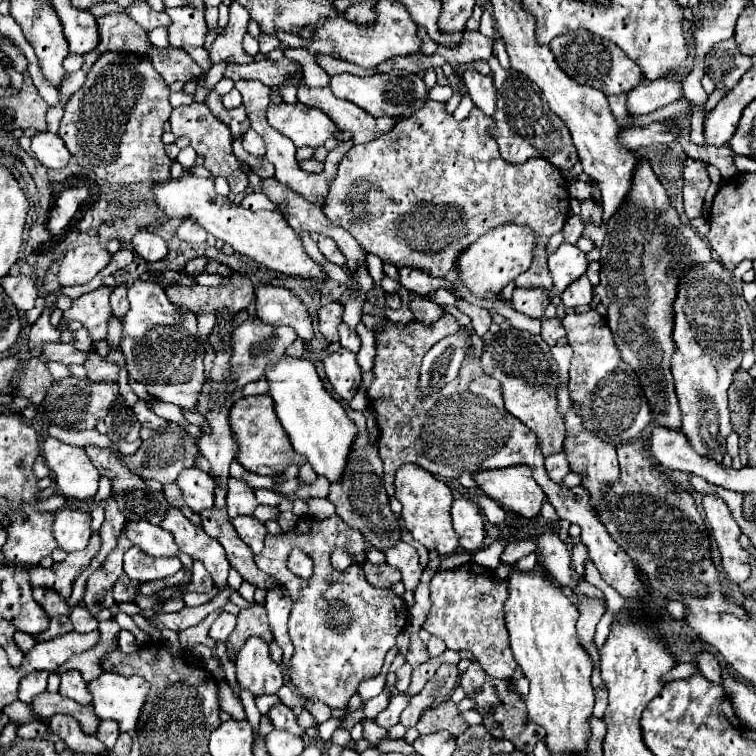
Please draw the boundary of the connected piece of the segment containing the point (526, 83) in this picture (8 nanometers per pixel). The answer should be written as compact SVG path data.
M512 70L512 90L498 90L498 108L494 112L494 120L496 140L506 162L524 164L526 160L540 156L560 170L568 170L578 162L576 148L564 122L548 108L540 88L536 88L536 84L532 84L526 76L520 76L516 70Z

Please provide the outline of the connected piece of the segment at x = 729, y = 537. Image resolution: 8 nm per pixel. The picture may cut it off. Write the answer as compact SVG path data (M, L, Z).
M714 494L702 496L702 508L712 526L712 534L716 538L718 550L722 554L722 568L726 578L732 584L742 584L750 576L750 562L748 562L748 552L738 542L742 534L738 524L734 522L726 504Z

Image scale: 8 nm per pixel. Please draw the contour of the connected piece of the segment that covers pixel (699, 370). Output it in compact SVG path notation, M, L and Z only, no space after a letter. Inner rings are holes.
M712 260L708 264L700 264L686 272L684 280L680 282L680 292L674 304L676 320L674 320L674 342L676 342L676 354L672 356L672 376L676 382L676 394L682 410L682 432L690 440L692 448L700 452L700 456L714 460L722 464L722 458L726 454L726 438L732 432L730 422L730 410L728 410L728 398L726 390L732 384L732 374L740 368L742 356L746 350L752 350L752 330L750 320L746 314L746 300L738 292L732 272L726 270L720 262Z

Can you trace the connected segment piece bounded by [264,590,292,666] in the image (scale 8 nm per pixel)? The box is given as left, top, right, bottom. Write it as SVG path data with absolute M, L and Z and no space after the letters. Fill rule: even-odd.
M278 590L278 592L266 592L266 604L264 606L268 610L268 622L270 622L274 640L284 650L284 664L288 666L288 660L292 656L292 642L288 638L286 622L288 622L292 602L286 598L286 594L282 590Z

